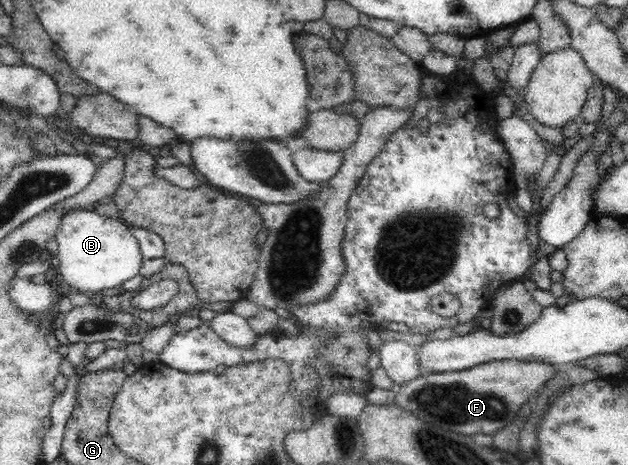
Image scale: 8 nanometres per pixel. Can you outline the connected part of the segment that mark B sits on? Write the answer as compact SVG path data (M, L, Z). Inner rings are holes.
M78 209L64 213L55 236L58 243L59 271L72 288L82 292L116 288L139 274L143 256L128 226L96 211Z

